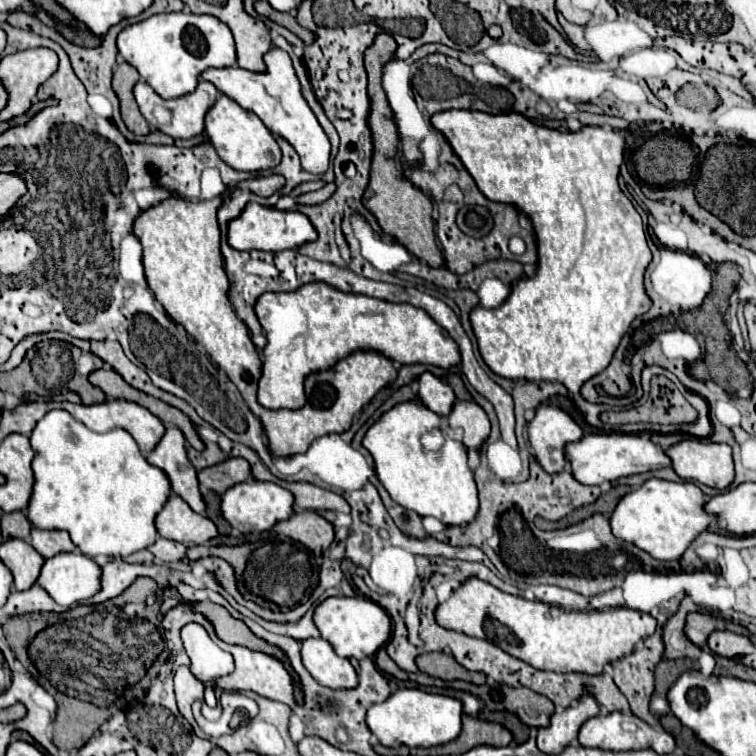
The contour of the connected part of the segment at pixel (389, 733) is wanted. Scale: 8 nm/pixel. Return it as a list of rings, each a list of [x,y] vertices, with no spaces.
[[[399,689],[385,703],[367,711],[367,727],[385,747],[435,747],[453,741],[461,731],[461,703],[445,695],[425,693],[421,689]]]

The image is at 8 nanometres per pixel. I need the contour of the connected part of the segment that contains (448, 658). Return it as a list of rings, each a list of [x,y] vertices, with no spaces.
[[[435,651],[435,653],[425,653],[421,657],[416,658],[416,665],[423,673],[431,675],[431,677],[439,677],[445,681],[467,681],[473,685],[485,684],[485,674],[481,672],[469,673],[465,671],[449,653],[443,651]]]

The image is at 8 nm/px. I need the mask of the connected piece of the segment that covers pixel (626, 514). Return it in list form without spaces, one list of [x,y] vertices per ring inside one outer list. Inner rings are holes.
[[[649,479],[619,501],[609,521],[613,535],[621,541],[647,551],[659,561],[679,561],[693,539],[707,531],[715,519],[705,511],[705,493],[695,483]]]

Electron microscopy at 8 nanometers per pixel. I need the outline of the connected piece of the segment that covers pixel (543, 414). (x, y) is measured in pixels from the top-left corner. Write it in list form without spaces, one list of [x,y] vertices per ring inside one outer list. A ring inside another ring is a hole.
[[[547,405],[537,409],[537,415],[533,421],[529,421],[527,433],[533,455],[547,473],[561,473],[567,463],[565,445],[583,437],[583,429],[573,421],[571,415],[558,407]]]

